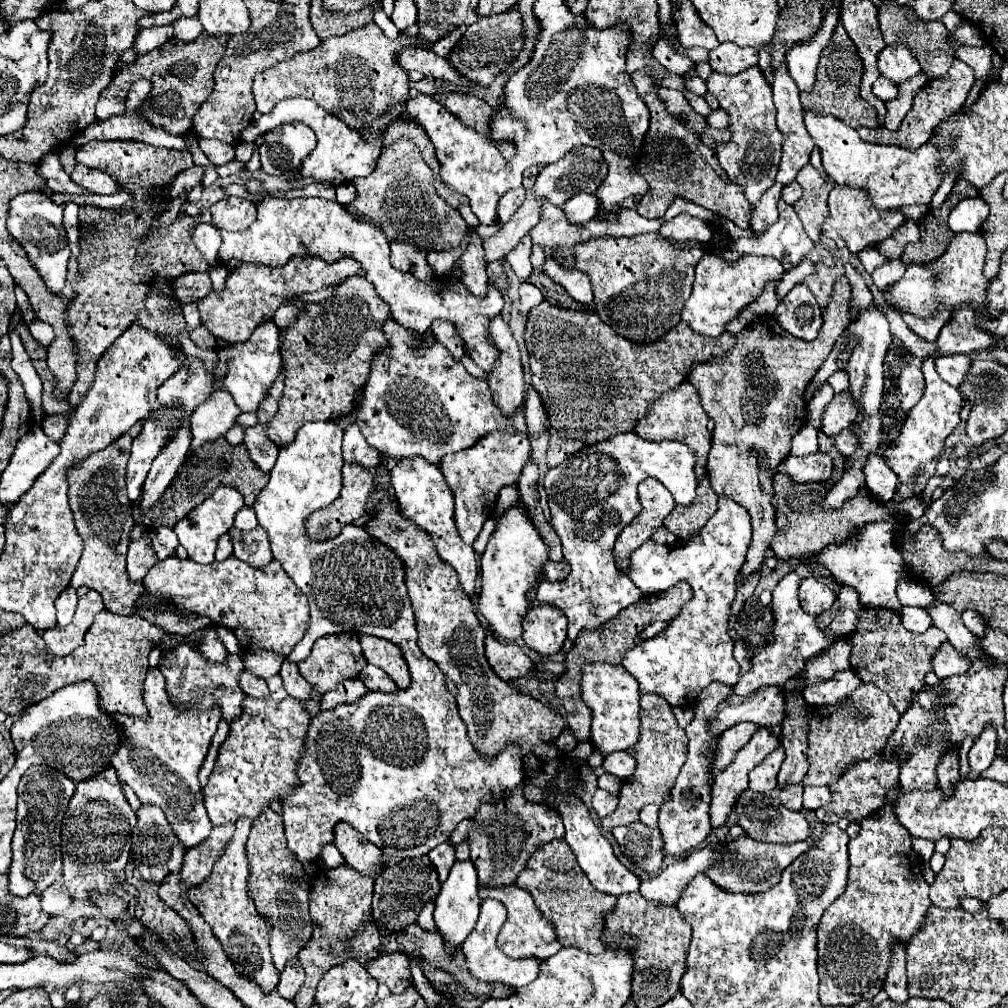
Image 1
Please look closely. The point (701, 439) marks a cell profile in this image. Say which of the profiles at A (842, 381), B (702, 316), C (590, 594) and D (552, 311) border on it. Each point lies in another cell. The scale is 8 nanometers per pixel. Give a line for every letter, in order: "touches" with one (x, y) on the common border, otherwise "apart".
A: apart
B: apart
C: touches (676, 441)
D: touches (654, 404)

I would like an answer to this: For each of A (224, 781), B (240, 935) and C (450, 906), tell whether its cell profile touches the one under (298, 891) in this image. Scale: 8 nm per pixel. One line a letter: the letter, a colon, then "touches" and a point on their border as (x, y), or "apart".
A: touches (260, 813)
B: touches (262, 915)
C: apart

